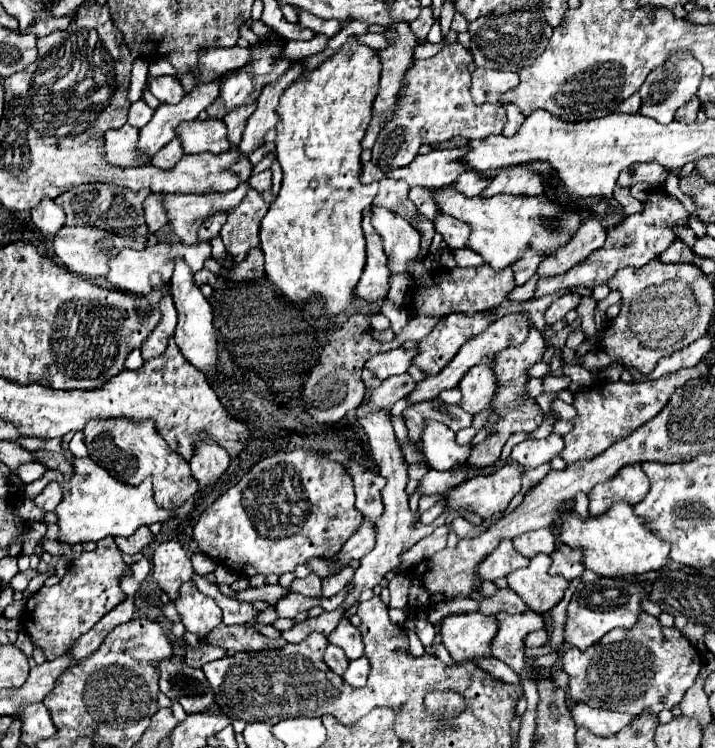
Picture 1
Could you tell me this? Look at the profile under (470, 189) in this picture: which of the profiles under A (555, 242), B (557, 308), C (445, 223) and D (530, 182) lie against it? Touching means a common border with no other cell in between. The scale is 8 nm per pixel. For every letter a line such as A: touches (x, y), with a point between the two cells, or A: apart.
A: touches (464, 193)
B: apart
C: apart
D: touches (487, 186)

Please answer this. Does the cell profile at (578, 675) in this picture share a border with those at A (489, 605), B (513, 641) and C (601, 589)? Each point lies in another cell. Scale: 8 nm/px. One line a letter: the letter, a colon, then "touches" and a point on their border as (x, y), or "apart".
A: apart
B: apart
C: touches (604, 635)

